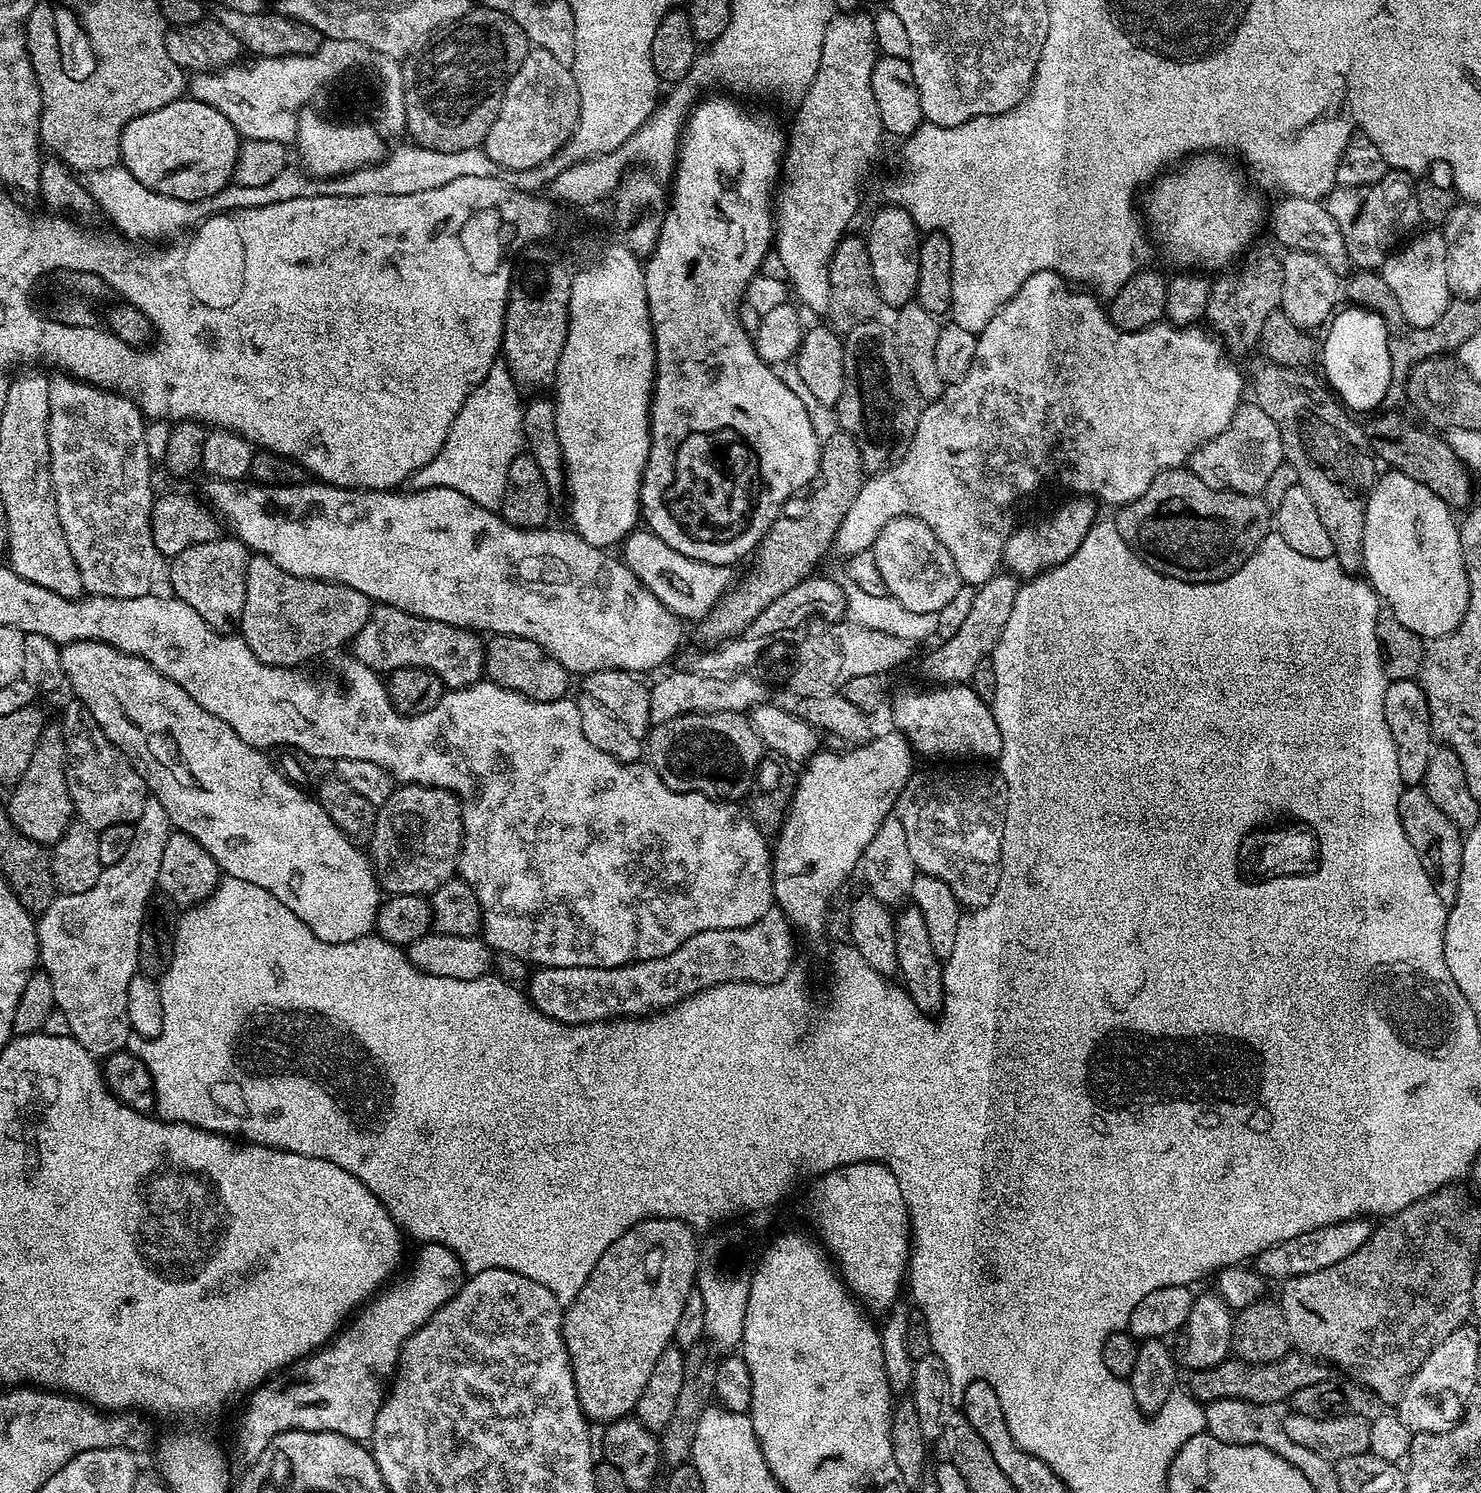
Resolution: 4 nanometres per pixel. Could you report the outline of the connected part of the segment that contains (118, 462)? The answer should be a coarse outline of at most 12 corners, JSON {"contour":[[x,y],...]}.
{"contour":[[53,375],[52,488],[84,592],[147,596],[152,462],[127,396]]}

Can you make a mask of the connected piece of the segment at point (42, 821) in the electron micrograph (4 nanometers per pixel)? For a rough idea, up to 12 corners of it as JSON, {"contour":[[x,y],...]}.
{"contour":[[45,723],[6,801],[45,846],[74,820],[63,727]]}

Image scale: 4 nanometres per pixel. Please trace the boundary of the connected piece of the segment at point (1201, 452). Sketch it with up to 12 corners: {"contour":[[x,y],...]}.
{"contour":[[1241,403],[1190,457],[1223,492],[1263,493],[1285,463],[1274,418]]}

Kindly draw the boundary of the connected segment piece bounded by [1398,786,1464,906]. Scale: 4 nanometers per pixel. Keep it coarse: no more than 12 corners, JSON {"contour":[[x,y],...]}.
{"contour":[[1408,786],[1398,818],[1418,858],[1451,905],[1462,874],[1462,830]]}

